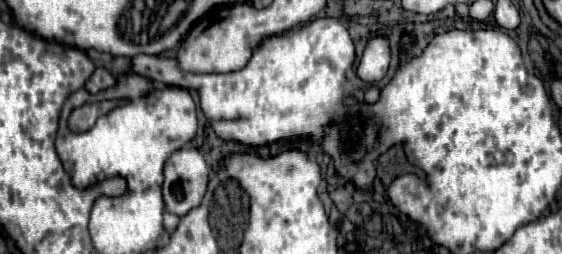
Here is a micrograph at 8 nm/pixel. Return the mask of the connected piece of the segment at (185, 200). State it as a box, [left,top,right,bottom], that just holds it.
[164,147,208,217]

